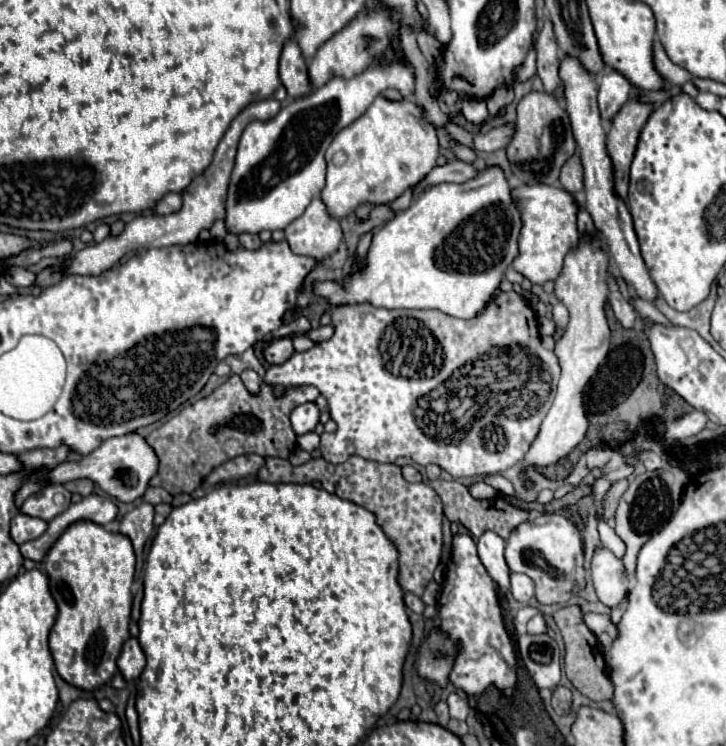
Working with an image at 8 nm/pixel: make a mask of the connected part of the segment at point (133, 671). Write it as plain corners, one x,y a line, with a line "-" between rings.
129,639
123,645
123,651
117,659
117,669
127,683
135,681
141,675
141,669
145,669
145,653
139,647
137,639

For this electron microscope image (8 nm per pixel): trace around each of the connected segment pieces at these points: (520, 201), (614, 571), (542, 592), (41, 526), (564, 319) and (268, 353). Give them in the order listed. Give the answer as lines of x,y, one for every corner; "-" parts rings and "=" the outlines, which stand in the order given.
519,185
513,189
513,203
517,211
521,213
521,237
519,243
519,255
513,259
513,269
519,271
523,277
527,277
531,283
543,285
545,281
555,281
561,273
565,255
579,243
579,231
577,231
577,201
571,193
559,187
549,185
=
597,547
591,561
591,579
597,597
609,605
617,607
629,589
629,579
621,559
617,559
607,547
=
545,513
535,521
517,525
505,541
505,563
515,573
525,573
535,583
539,603
567,603
571,595
585,587
583,543
579,529
557,513
=
17,513
17,517
13,517
13,521
11,521
11,537
17,545
41,537
41,533
45,533
45,529
47,529
47,523
43,519
27,517
23,513
=
563,303
553,305
553,321
557,327
565,327
569,323
569,313
567,313
567,307
=
283,337
283,339
277,339
277,341
271,341
265,351
263,351
263,357
269,365
281,365
281,361
287,361
291,355
295,353
293,349
293,341
289,337

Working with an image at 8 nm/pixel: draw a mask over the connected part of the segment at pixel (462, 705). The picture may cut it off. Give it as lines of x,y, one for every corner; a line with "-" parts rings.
451,693
447,703
449,703
449,713
451,713
453,719
467,719
467,715
469,715
469,703
461,695

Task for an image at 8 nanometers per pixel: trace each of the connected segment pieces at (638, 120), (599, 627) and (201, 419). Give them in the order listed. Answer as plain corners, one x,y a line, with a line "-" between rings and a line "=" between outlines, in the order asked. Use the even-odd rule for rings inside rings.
629,99
621,111
613,117
613,123
607,133
607,149
613,163
615,175
615,193
625,199
629,187
629,165
633,161
633,153
637,147
639,133
651,113
651,105
639,103
637,99
=
588,613
584,616
584,621
587,627
598,636
602,632
609,630
610,634
615,634
617,637
617,627
608,619
609,615
=
231,375
213,393
183,407
173,419
147,435
147,443
159,459
159,469
151,485
163,487
171,495
191,493
215,467
237,455
257,453
261,457
287,459
297,441
289,415
297,405
315,401
319,395
317,387
307,385
287,391
283,397
275,397
271,387
261,385
261,395
253,397
247,393
241,377

